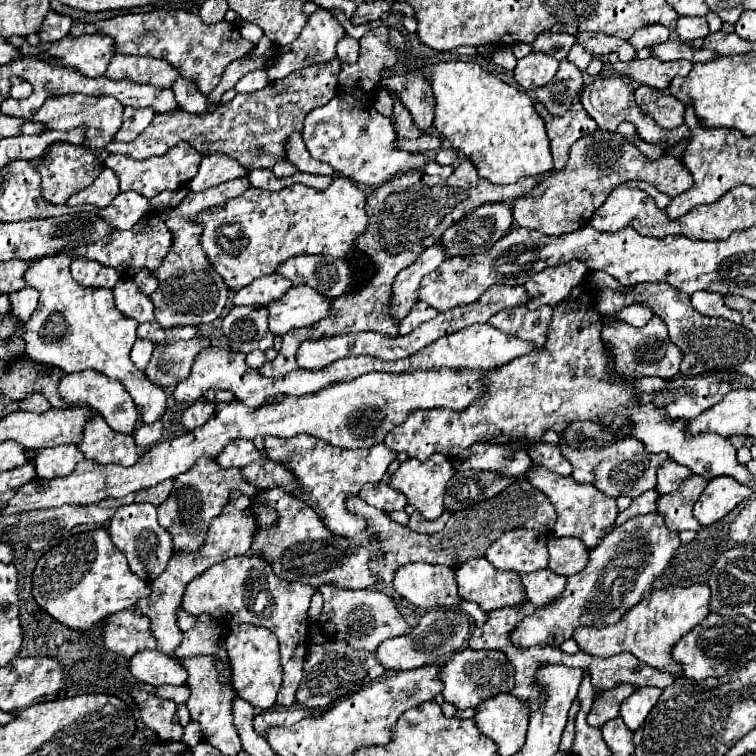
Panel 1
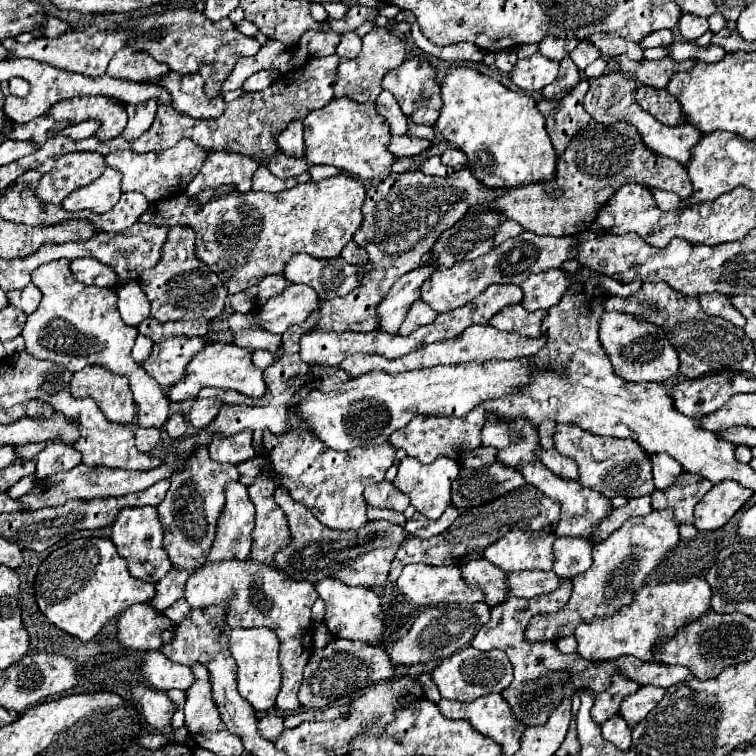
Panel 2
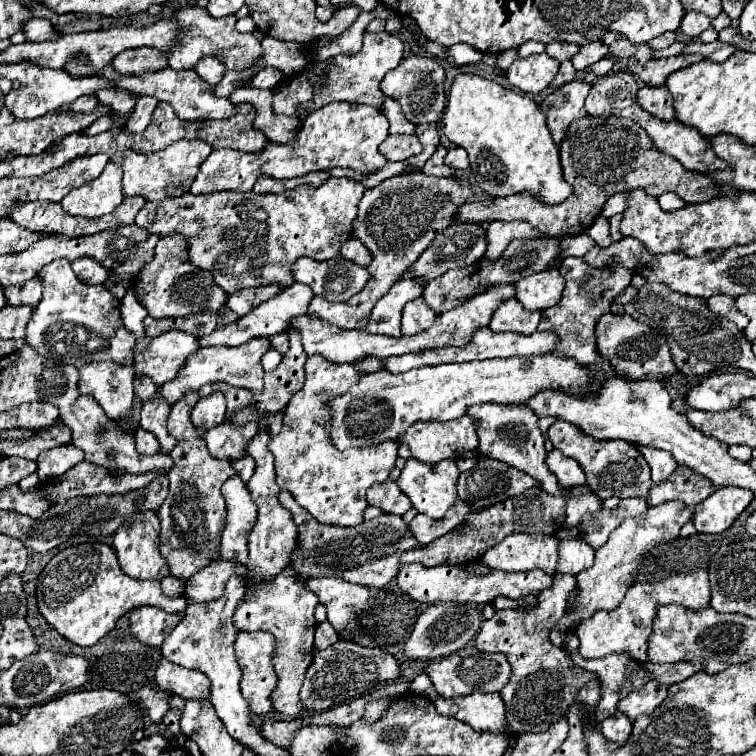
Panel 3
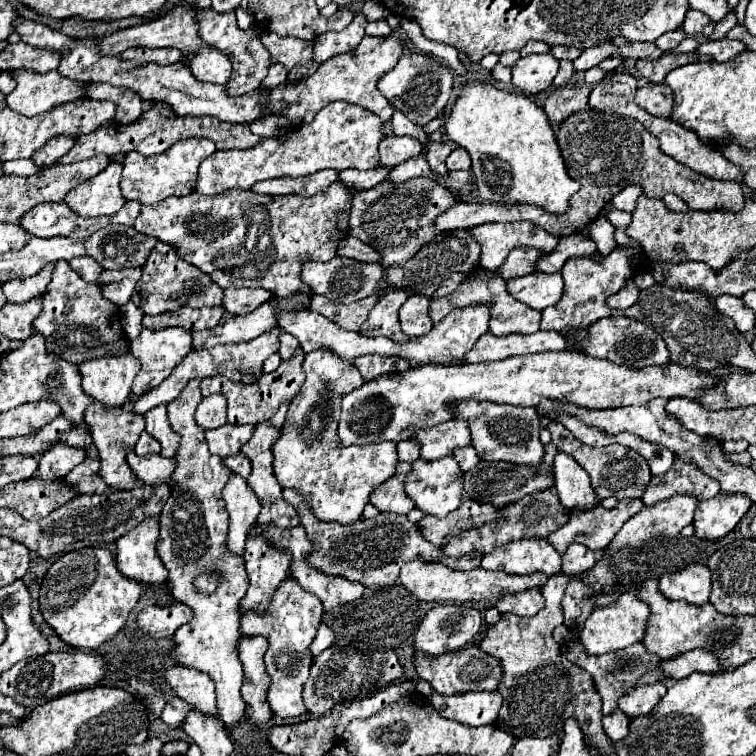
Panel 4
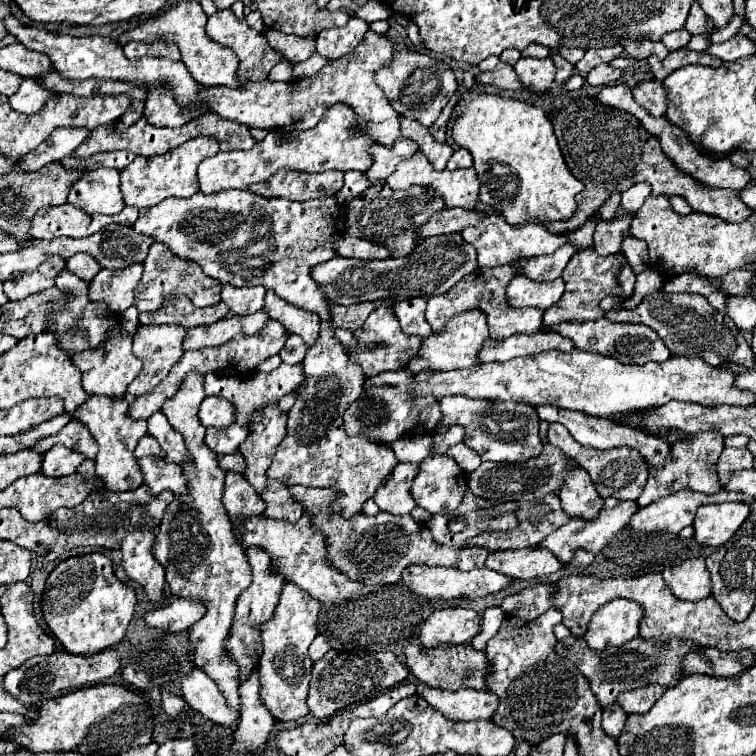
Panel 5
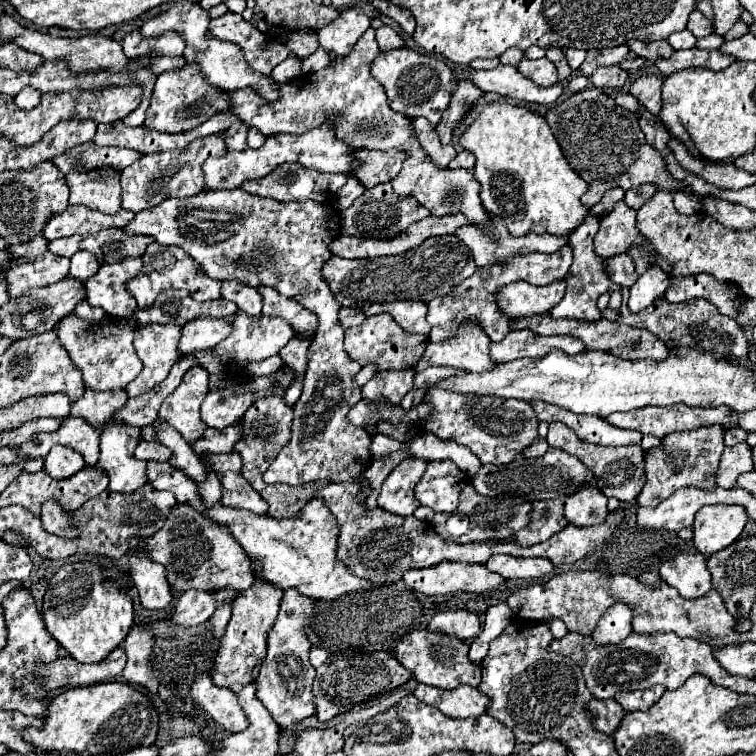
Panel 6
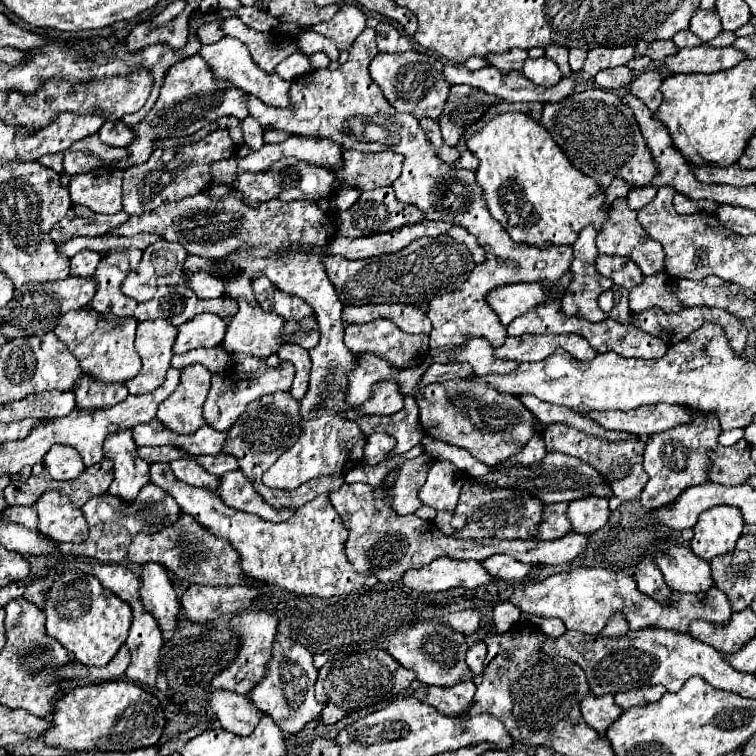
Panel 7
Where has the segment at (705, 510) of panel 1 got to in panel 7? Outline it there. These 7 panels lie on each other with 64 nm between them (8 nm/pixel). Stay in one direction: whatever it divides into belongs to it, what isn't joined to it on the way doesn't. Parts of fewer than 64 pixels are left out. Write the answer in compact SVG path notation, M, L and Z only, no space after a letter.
M732 506L710 508L698 518L690 548L698 558L710 562L720 554L734 550L736 540L742 536L742 528L742 514Z

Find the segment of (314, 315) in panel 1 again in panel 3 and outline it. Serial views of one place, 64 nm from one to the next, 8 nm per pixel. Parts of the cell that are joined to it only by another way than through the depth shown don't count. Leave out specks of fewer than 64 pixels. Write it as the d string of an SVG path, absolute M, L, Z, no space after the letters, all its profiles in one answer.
M294 284L294 286L290 286L290 290L280 292L280 294L276 294L274 298L262 302L262 304L256 306L250 314L238 318L236 322L230 322L230 324L226 324L226 326L216 328L216 330L210 332L210 334L200 336L200 338L198 338L198 344L200 344L200 348L206 348L206 346L240 346L240 344L246 344L246 342L252 340L252 338L274 336L274 334L286 330L286 324L290 322L290 318L300 316L300 314L306 314L310 300L312 300L312 290L310 290L310 286L306 286L306 284Z

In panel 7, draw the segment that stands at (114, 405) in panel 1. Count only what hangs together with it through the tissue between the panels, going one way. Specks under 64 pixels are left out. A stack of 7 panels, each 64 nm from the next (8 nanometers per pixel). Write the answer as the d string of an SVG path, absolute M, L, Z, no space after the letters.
M82 308L64 314L54 334L70 348L86 374L94 374L94 378L102 378L104 382L126 382L126 378L134 378L142 366L134 350L136 324L138 320L134 316L120 318L110 312L100 314L92 308Z

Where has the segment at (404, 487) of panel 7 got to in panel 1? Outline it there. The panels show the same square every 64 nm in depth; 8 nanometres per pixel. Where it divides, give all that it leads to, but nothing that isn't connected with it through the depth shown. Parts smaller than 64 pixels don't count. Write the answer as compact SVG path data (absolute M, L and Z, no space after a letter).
M378 482L378 484L366 484L360 492L360 498L384 512L392 512L392 510L404 510L404 506L408 504L408 500L394 488L388 486L388 482Z

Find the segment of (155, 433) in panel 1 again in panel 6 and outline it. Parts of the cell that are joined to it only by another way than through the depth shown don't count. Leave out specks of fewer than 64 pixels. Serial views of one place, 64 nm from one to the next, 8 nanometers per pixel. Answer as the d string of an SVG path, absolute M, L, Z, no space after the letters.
M158 440L156 442L140 442L136 446L136 458L140 460L158 460L158 462L168 462L170 460L170 450L162 446Z

